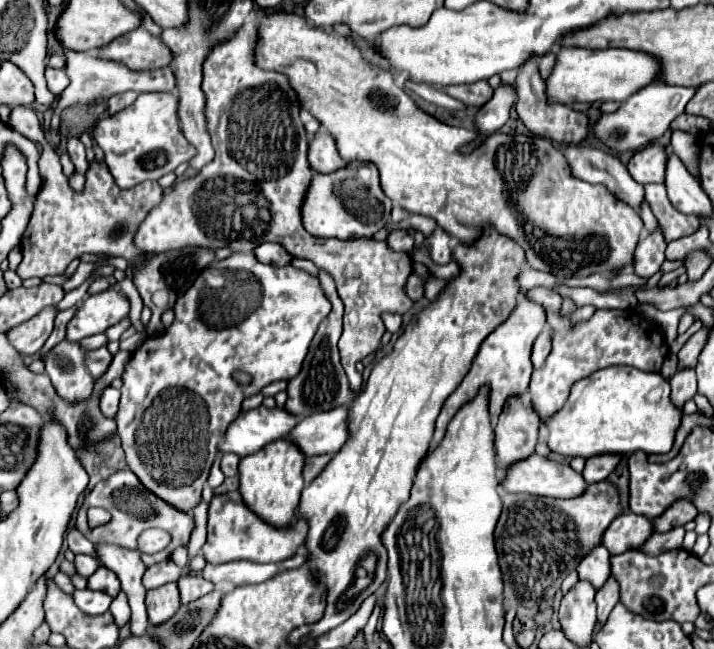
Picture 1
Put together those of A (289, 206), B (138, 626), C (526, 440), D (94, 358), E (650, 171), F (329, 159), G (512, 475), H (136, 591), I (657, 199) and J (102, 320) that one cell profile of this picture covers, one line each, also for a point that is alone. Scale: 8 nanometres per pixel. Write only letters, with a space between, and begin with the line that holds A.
A
B H
C
D
E
F
G
I
J

